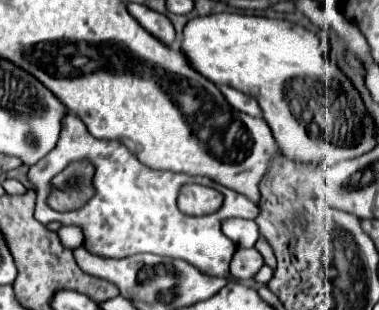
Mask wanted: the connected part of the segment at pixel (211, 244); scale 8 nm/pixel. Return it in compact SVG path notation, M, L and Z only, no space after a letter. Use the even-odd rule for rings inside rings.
M66 113L62 119L62 133L58 145L38 163L34 163L28 173L30 189L36 193L36 211L34 217L40 223L58 221L62 225L76 225L84 233L82 247L98 257L110 257L110 259L122 259L136 253L154 253L160 257L170 259L182 259L194 267L198 267L202 273L210 277L228 277L230 261L236 251L236 245L222 233L220 221L228 217L244 217L254 219L258 215L258 209L252 201L242 197L240 193L234 193L232 189L226 189L218 185L216 181L210 181L208 177L190 177L182 173L172 171L158 171L148 169L142 165L124 145L118 141L106 141L106 139L94 139L84 123L74 117L72 113ZM90 159L96 167L94 175L94 187L96 195L78 211L58 213L46 205L48 197L48 183L50 179L60 173L68 163ZM184 183L204 183L214 187L224 195L224 205L220 211L204 217L188 217L176 207L178 191Z

